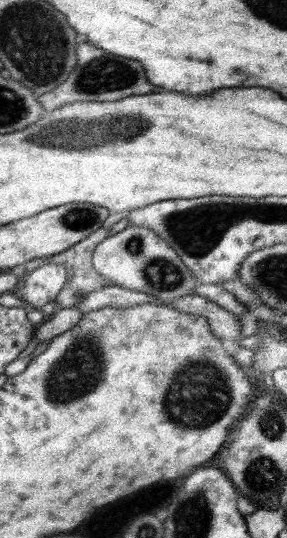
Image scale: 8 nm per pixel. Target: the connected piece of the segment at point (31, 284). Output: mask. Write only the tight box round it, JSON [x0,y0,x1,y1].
[19,262,66,309]

